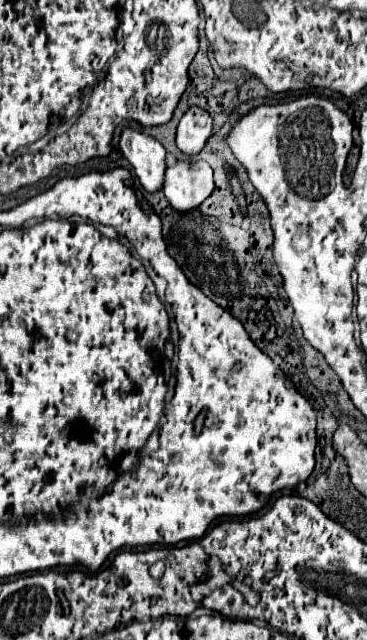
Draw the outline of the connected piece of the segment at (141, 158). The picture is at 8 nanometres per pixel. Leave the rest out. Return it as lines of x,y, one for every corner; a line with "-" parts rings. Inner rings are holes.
126,128
120,138
120,150
124,158
132,164
132,170
146,192
162,190
166,170
166,150
158,140
138,130

